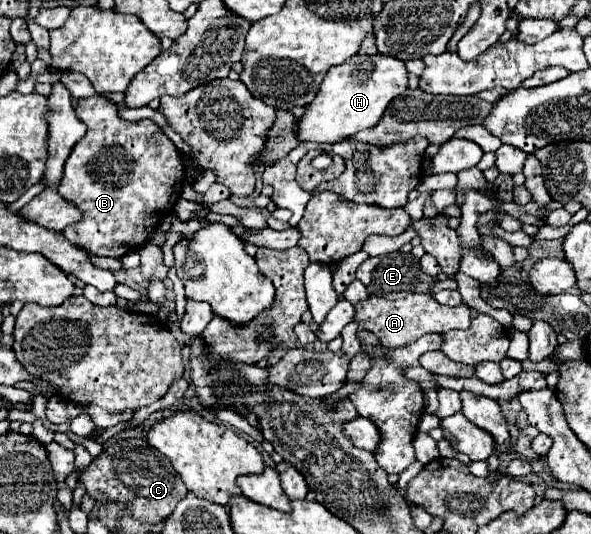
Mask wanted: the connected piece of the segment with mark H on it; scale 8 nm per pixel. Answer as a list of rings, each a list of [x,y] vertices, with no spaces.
[[[355,54],[347,62],[327,70],[315,100],[307,106],[307,112],[297,120],[295,136],[301,142],[341,142],[365,128],[373,128],[381,120],[387,104],[405,90],[407,70],[401,60],[383,54]]]

